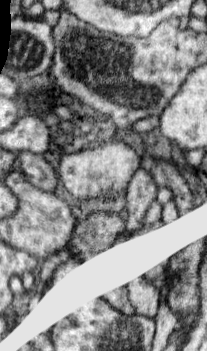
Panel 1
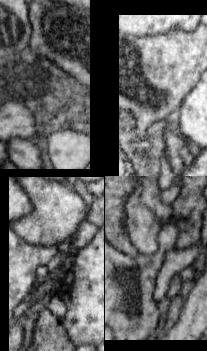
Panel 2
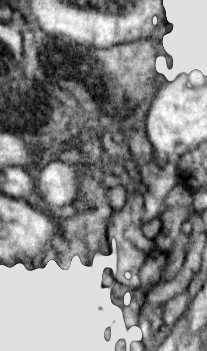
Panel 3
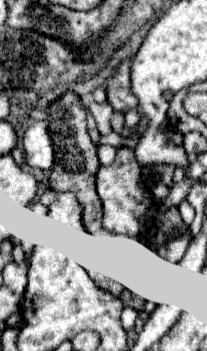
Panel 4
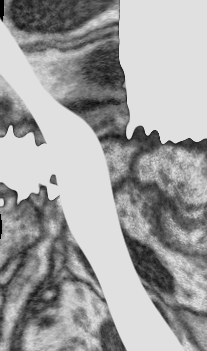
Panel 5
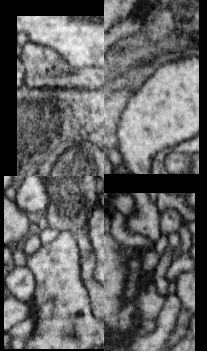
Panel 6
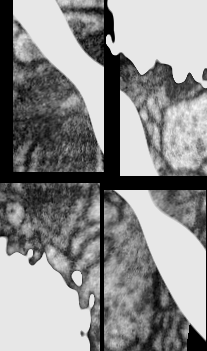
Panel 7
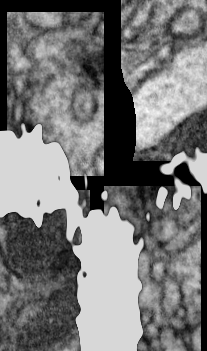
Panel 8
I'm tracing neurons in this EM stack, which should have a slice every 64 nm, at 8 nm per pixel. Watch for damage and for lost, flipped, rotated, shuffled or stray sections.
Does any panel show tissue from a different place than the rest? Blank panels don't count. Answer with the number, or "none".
5

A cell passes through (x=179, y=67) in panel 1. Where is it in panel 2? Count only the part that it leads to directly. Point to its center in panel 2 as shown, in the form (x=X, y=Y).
(x=151, y=76)

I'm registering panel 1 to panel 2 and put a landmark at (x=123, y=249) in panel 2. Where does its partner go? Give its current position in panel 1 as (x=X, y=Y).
(x=125, y=310)

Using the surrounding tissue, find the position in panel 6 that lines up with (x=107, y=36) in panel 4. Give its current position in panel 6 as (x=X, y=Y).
(x=104, y=81)

